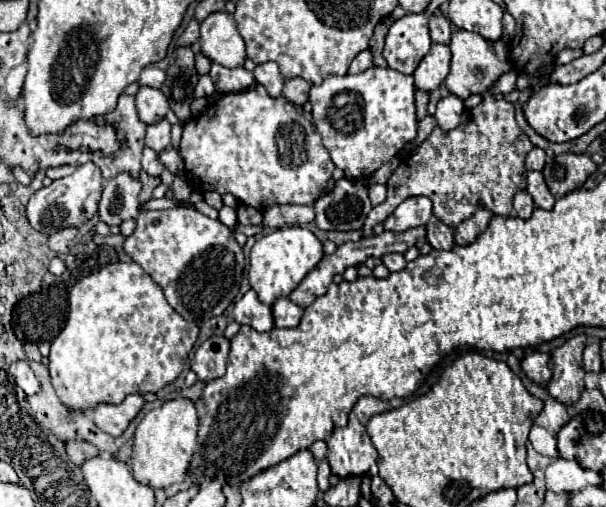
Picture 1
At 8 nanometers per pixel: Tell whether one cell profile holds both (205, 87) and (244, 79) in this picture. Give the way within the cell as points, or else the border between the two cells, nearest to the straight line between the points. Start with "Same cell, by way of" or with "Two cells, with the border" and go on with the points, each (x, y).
Two cells, with the border (209, 73), (209, 76), (211, 76), (211, 80), (213, 80), (213, 82), (215, 83), (216, 94)

